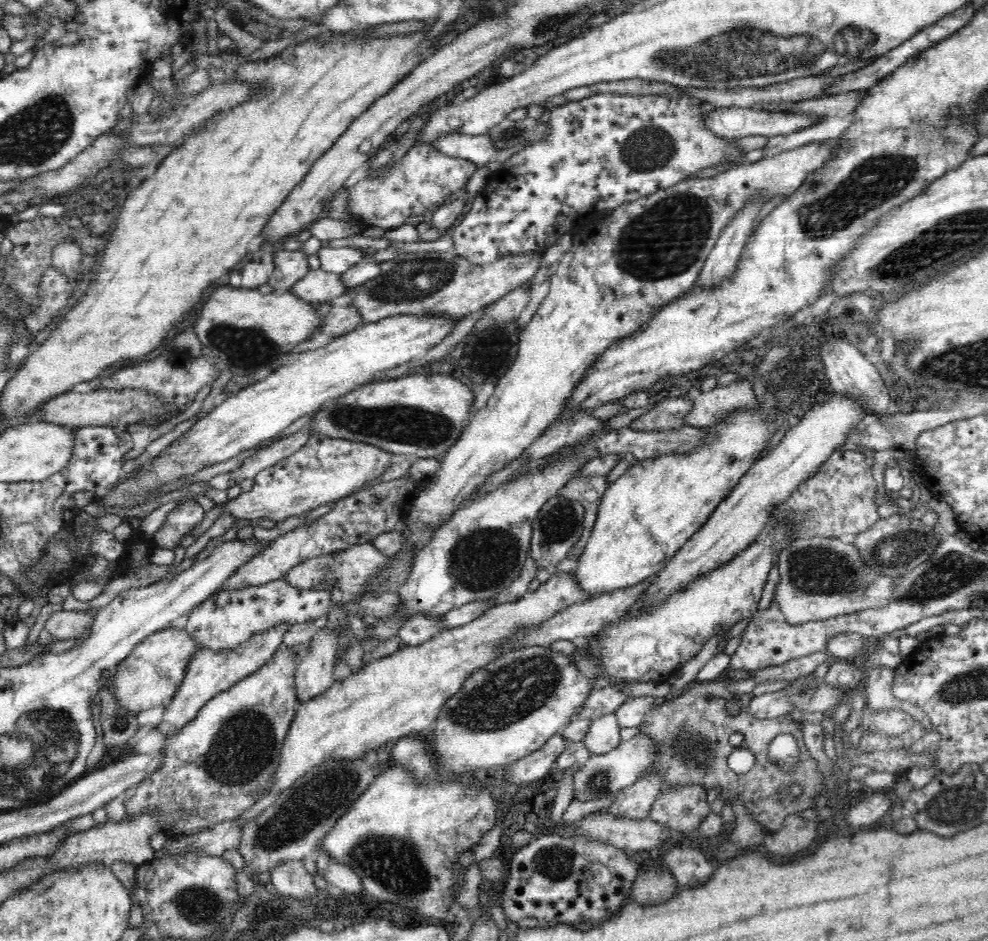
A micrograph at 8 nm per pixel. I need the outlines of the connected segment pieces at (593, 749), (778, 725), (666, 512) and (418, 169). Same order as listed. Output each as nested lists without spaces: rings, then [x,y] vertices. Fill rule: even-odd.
[[[614,712],[593,718],[583,744],[592,756],[608,754],[621,742],[620,729]]]
[[[726,672],[720,676],[724,679],[723,682],[706,683],[694,683],[686,690],[686,692],[671,701],[668,701],[662,705],[652,708],[648,714],[646,714],[644,720],[639,725],[640,733],[646,733],[650,735],[655,741],[655,752],[657,752],[657,758],[654,760],[654,764],[650,764],[650,768],[646,768],[640,777],[649,775],[652,771],[656,771],[658,775],[664,775],[664,784],[660,790],[667,789],[672,785],[687,785],[698,784],[704,787],[704,790],[716,790],[717,794],[722,793],[725,801],[733,805],[730,801],[734,795],[740,795],[741,807],[739,809],[746,810],[750,816],[756,821],[762,829],[764,834],[768,834],[770,831],[778,830],[784,819],[788,815],[799,815],[799,812],[806,809],[820,809],[822,807],[822,794],[823,787],[823,775],[821,774],[820,765],[816,765],[817,762],[812,758],[805,746],[804,739],[802,739],[802,725],[797,719],[797,714],[792,715],[780,715],[773,719],[757,719],[752,716],[746,708],[742,708],[738,715],[732,716],[726,711],[726,704],[730,700],[737,699],[743,704],[750,702],[752,698],[750,694],[744,694],[741,696],[734,695],[730,692],[730,685],[738,681],[739,677],[745,677],[745,675],[732,674]],[[734,732],[740,732],[743,734],[744,739],[739,747],[740,750],[748,750],[752,755],[756,756],[756,760],[752,770],[747,773],[738,774],[728,766],[728,756],[732,754],[734,750],[738,748],[731,746],[730,734]],[[779,734],[791,734],[798,743],[798,749],[802,751],[801,766],[803,766],[803,772],[800,773],[788,773],[788,771],[781,770],[776,765],[770,762],[769,749],[771,740],[774,740]],[[799,783],[803,792],[798,798],[792,798],[791,796],[785,796],[785,790],[790,786]]]
[[[776,389],[773,394],[775,395],[772,399],[764,399],[763,403],[758,401],[759,408],[756,413],[754,413],[754,411],[735,413],[728,418],[724,418],[724,420],[720,420],[714,428],[708,428],[710,433],[714,433],[714,442],[704,444],[704,446],[700,446],[698,450],[692,450],[692,452],[676,452],[676,454],[664,454],[664,456],[654,459],[639,460],[639,462],[634,462],[634,466],[630,466],[623,475],[613,483],[609,484],[609,487],[605,490],[605,493],[601,498],[591,535],[586,542],[584,551],[580,554],[575,567],[576,584],[581,588],[582,592],[585,592],[587,596],[591,596],[591,598],[594,599],[598,598],[598,596],[602,596],[602,594],[614,592],[614,590],[622,590],[622,588],[628,588],[628,586],[634,586],[634,584],[644,582],[646,578],[650,578],[650,576],[656,574],[672,558],[672,556],[675,555],[675,552],[680,550],[680,547],[690,538],[690,536],[692,536],[706,522],[706,520],[708,520],[710,513],[714,512],[718,503],[722,502],[722,500],[730,494],[734,485],[738,484],[738,480],[748,472],[748,469],[752,467],[756,461],[762,458],[759,456],[760,451],[767,445],[767,442],[772,435],[776,433],[779,424],[781,423],[777,418],[780,418],[782,413],[785,413],[785,409],[789,407],[788,405],[791,402],[796,402],[798,394],[801,394],[801,391],[790,391],[788,389],[778,391],[778,389]]]
[[[415,145],[397,165],[371,173],[348,188],[349,208],[365,228],[379,226],[391,230],[408,222],[415,223],[428,219],[438,208],[458,198],[459,190],[466,186],[476,169],[470,160],[446,156],[435,146]]]

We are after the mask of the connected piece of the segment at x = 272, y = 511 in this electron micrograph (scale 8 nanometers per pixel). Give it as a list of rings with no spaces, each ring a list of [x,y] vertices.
[[[312,433],[298,452],[263,468],[253,478],[252,490],[240,492],[237,497],[222,503],[222,516],[251,521],[269,518],[276,523],[282,522],[288,516],[300,516],[366,488],[364,484],[380,476],[390,465],[390,452],[377,446]]]

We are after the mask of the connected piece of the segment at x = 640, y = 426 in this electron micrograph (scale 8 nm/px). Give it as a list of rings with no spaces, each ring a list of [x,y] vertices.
[[[669,394],[662,395],[656,401],[654,408],[650,408],[646,414],[630,422],[629,427],[635,431],[672,432],[684,427],[684,418],[691,414],[694,399],[681,395],[671,397]]]

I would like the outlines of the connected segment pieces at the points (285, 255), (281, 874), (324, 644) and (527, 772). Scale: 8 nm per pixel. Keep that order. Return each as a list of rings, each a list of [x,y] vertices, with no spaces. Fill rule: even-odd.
[[[283,249],[275,252],[274,257],[275,272],[268,284],[273,288],[273,293],[280,296],[284,292],[289,292],[311,269],[308,265],[308,255],[299,250]]]
[[[300,860],[282,862],[282,864],[274,866],[274,870],[270,874],[275,892],[282,895],[282,897],[306,900],[310,896],[319,894],[314,877],[306,871]]]
[[[328,624],[318,630],[306,647],[298,644],[299,661],[295,666],[295,690],[297,702],[313,699],[314,696],[326,692],[336,680],[332,671],[337,664],[340,646],[339,626]]]
[[[561,732],[548,739],[543,748],[505,767],[504,782],[506,784],[510,782],[510,784],[523,785],[544,778],[550,772],[550,766],[562,754],[568,742]]]

